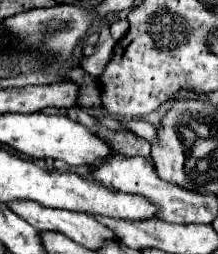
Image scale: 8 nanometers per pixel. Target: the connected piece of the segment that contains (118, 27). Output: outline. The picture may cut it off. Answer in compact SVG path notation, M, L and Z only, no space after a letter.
M119 19L110 26L110 33L115 41L120 41L129 29L127 19Z

